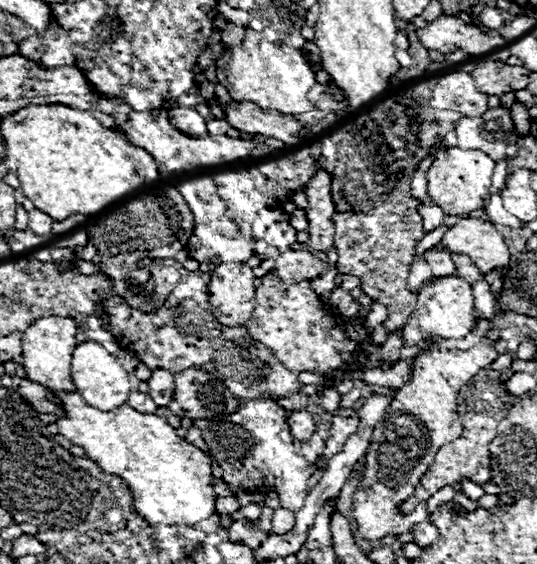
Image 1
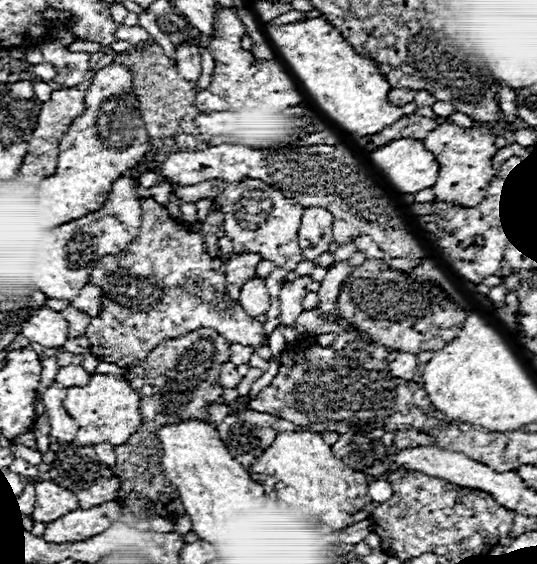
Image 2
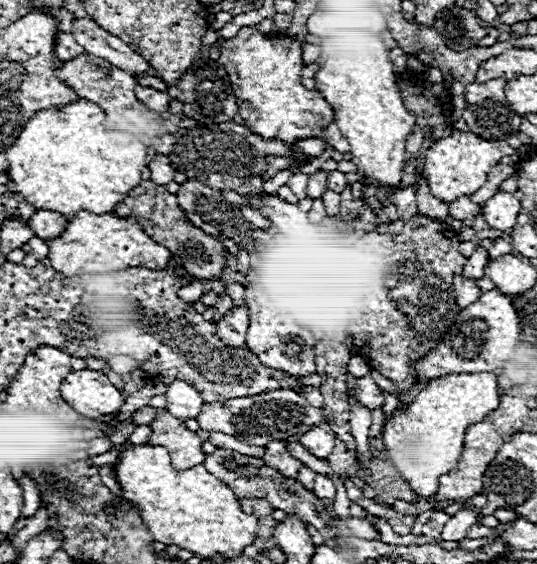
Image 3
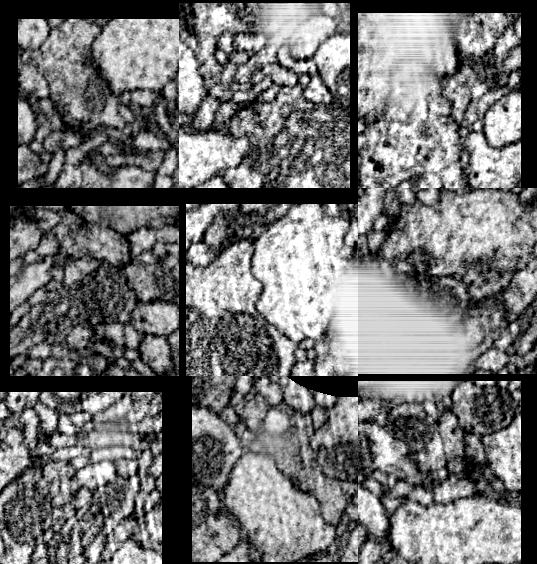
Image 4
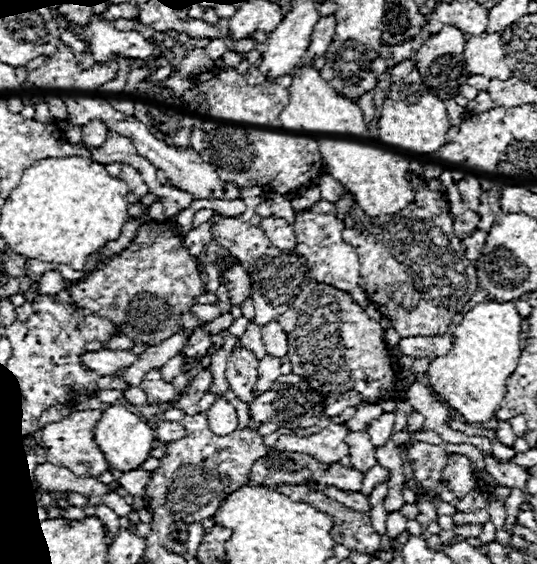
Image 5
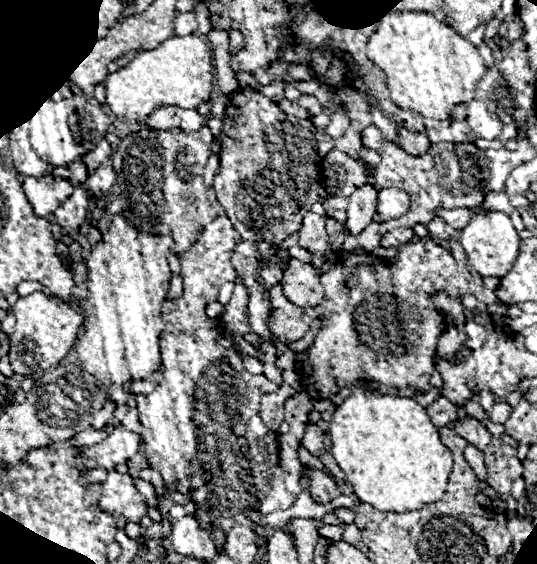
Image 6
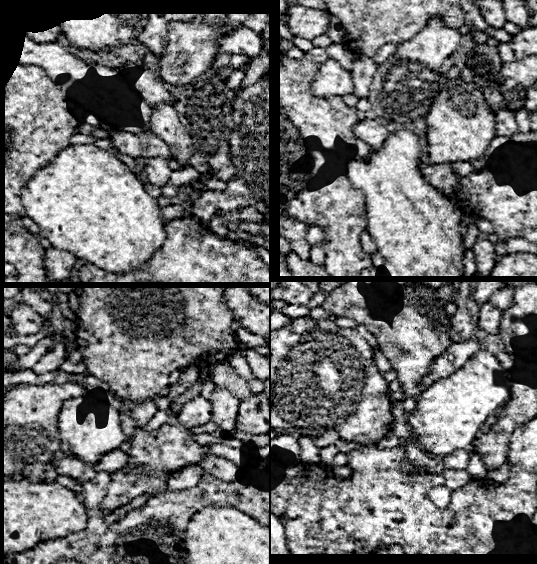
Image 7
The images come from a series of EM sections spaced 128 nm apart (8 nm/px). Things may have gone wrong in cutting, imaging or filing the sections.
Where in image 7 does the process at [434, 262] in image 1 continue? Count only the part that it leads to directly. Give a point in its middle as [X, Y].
[490, 318]

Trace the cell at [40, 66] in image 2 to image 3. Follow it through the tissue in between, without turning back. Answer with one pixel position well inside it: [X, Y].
[457, 528]

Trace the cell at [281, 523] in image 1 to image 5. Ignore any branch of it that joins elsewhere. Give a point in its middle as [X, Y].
[419, 560]

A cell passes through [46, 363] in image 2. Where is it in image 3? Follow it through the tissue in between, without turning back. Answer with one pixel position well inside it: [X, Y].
[500, 247]

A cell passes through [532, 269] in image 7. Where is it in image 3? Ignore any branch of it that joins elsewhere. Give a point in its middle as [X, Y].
[502, 212]

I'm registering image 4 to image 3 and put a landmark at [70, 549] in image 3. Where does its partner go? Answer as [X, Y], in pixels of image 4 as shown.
[149, 173]

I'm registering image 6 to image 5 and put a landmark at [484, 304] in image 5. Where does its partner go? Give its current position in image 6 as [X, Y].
[127, 118]

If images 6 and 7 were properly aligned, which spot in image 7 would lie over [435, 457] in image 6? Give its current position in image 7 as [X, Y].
[46, 212]

